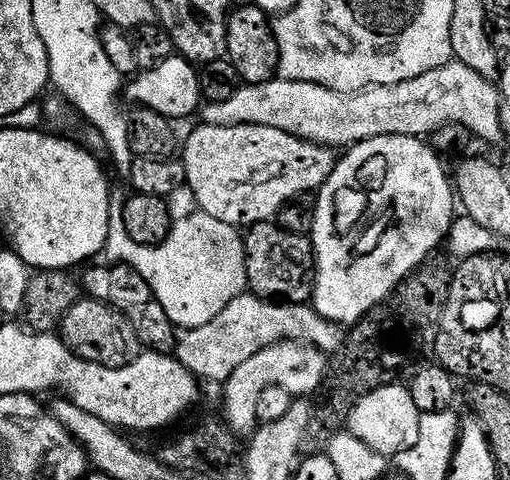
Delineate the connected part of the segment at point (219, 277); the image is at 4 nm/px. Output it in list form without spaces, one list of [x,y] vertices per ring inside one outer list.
[[[111,212],[107,216],[106,253],[133,267],[147,281],[176,328],[200,326],[213,320],[229,300],[248,289],[247,269],[243,263],[243,234],[213,216],[194,213],[184,218],[176,217],[165,240],[156,246],[134,242],[123,228],[122,213]]]

